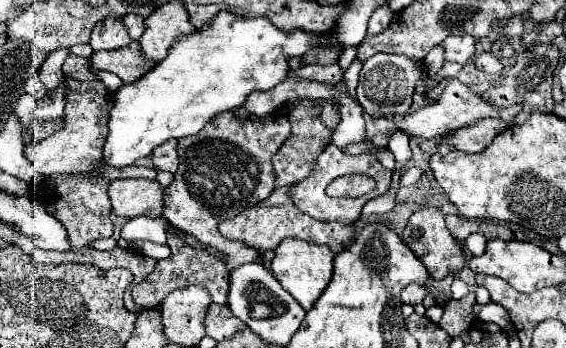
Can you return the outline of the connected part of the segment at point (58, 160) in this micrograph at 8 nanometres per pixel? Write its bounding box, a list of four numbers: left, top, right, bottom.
[25,78,113,176]

